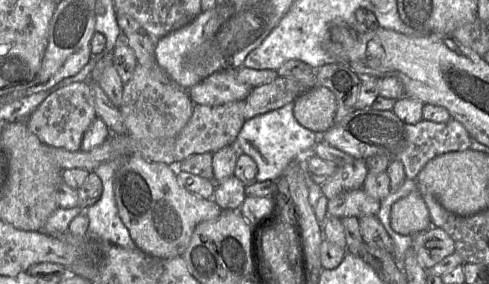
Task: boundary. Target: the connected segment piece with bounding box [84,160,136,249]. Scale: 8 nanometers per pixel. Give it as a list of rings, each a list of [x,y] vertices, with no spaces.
[[[107,161],[93,170],[102,181],[103,192],[95,204],[84,210],[89,219],[86,236],[103,239],[125,249],[134,249],[135,243],[119,216],[115,200],[115,177],[121,161]]]

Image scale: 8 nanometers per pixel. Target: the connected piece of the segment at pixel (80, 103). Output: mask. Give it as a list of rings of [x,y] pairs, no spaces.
[[[74,82],[50,93],[27,120],[27,127],[48,146],[73,152],[80,150],[83,136],[96,117],[88,82]]]

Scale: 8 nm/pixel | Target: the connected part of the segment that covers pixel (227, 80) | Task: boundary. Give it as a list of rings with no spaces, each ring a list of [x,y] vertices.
[[[236,68],[214,72],[189,90],[194,104],[217,106],[247,98],[253,87],[237,78]]]

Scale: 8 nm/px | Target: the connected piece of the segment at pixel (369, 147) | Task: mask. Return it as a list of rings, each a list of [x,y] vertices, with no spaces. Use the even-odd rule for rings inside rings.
[[[355,109],[322,135],[324,142],[355,159],[366,160],[374,155],[384,155],[391,161],[400,161],[407,180],[416,180],[425,164],[436,156],[470,149],[471,139],[462,124],[454,118],[443,123],[421,120],[408,124],[392,111],[373,109]]]

